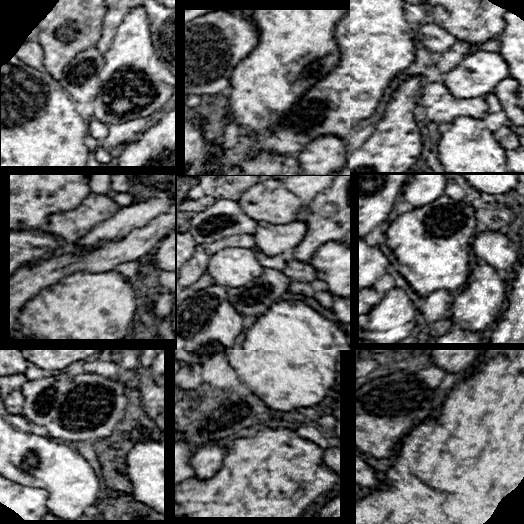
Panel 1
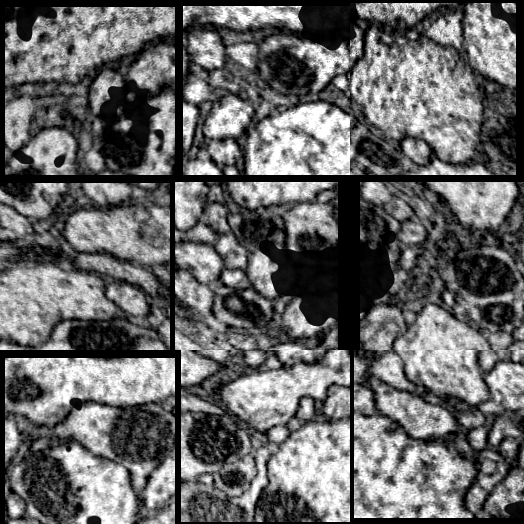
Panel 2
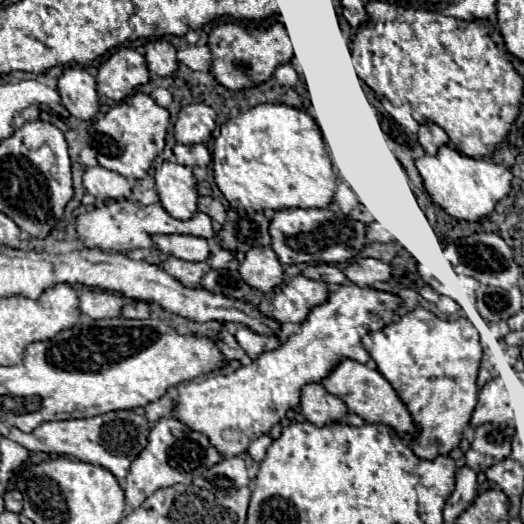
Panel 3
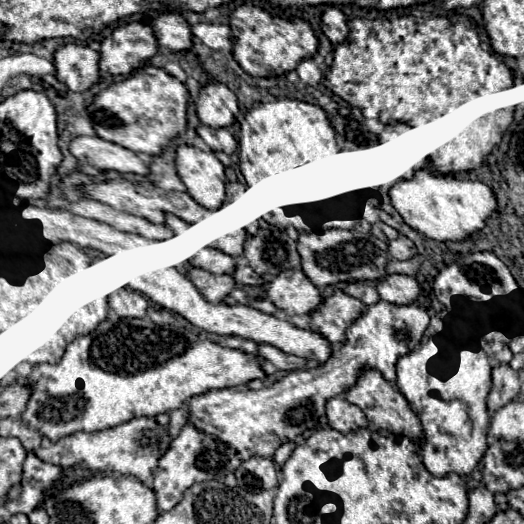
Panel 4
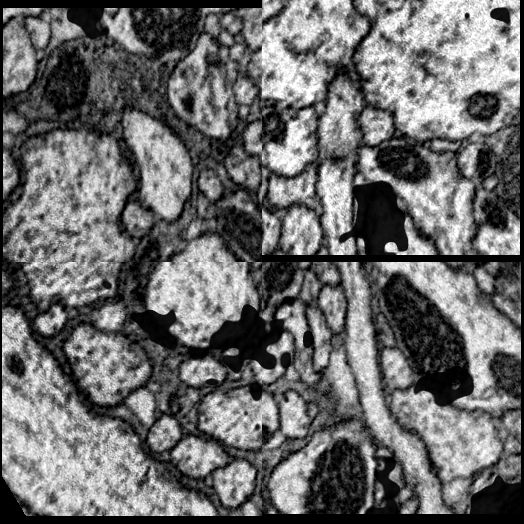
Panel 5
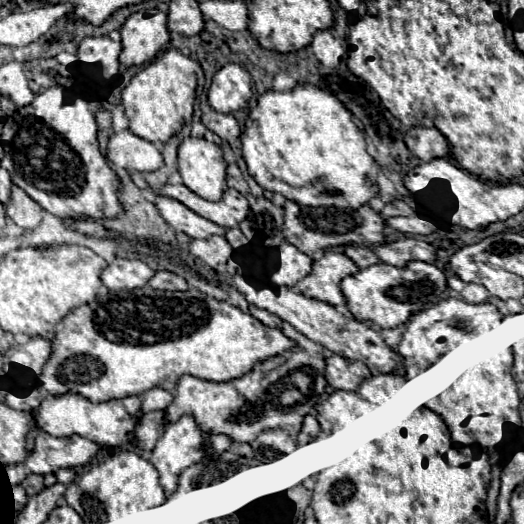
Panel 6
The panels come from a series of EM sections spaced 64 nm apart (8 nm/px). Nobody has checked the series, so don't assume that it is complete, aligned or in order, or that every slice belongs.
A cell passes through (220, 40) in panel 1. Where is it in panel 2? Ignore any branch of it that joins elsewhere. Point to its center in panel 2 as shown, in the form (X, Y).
(139, 437)

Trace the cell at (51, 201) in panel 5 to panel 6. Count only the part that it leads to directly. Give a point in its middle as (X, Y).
(443, 57)

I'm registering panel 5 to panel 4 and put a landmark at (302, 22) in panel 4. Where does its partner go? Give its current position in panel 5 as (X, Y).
(67, 345)

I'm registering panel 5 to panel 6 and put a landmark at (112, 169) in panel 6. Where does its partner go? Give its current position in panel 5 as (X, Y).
(315, 424)

